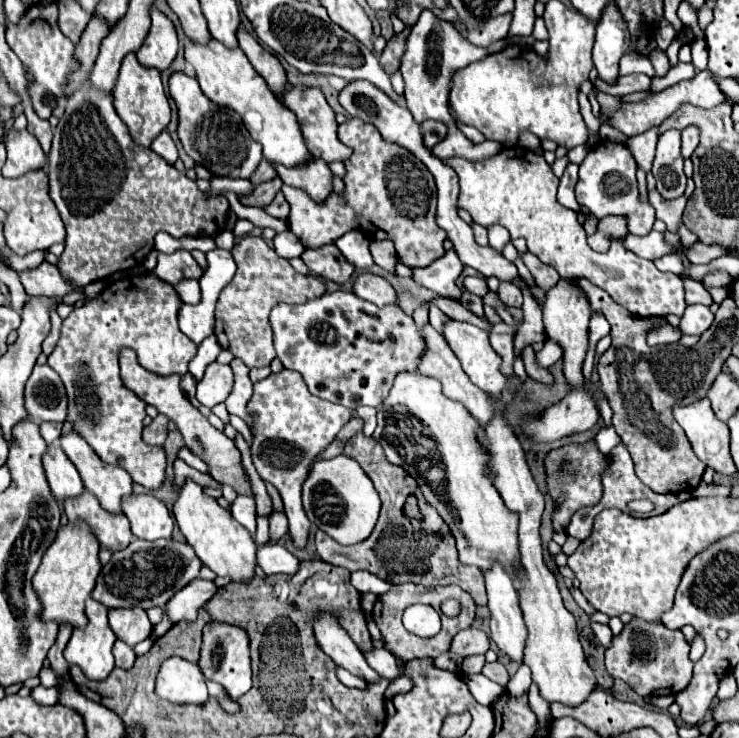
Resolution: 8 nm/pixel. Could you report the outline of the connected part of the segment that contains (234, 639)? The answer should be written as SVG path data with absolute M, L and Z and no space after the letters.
M216 623L204 627L204 641L202 641L202 653L200 653L200 669L208 681L220 683L230 699L238 699L252 687L252 671L250 671L250 653L248 653L248 635L244 629L238 629L234 625Z

